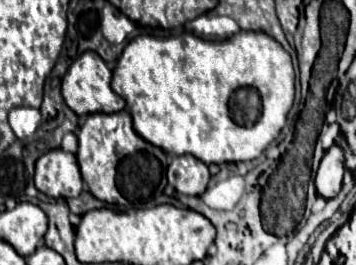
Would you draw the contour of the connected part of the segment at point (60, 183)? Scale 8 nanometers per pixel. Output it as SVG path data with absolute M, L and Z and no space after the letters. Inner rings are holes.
M52 149L36 161L36 189L48 197L78 197L82 193L82 175L74 153Z

